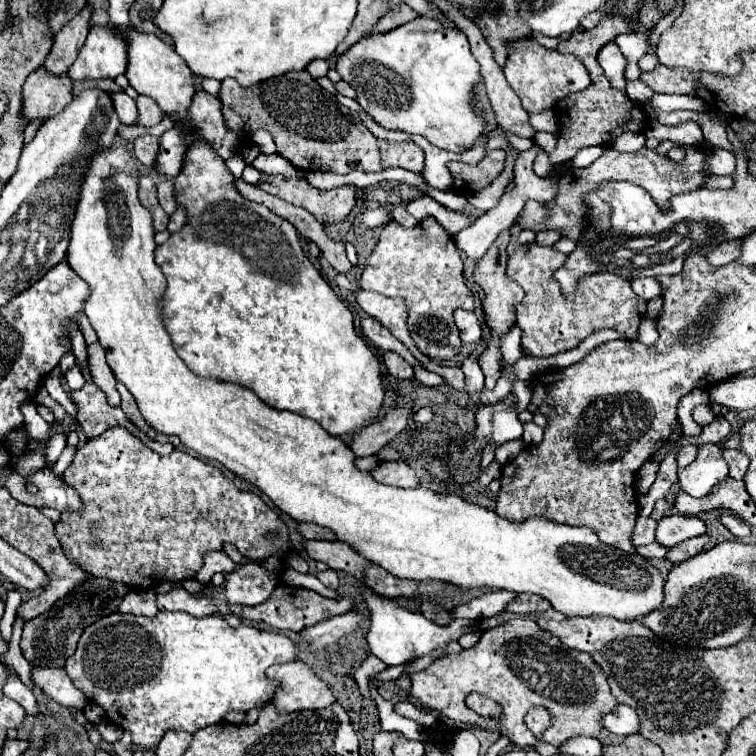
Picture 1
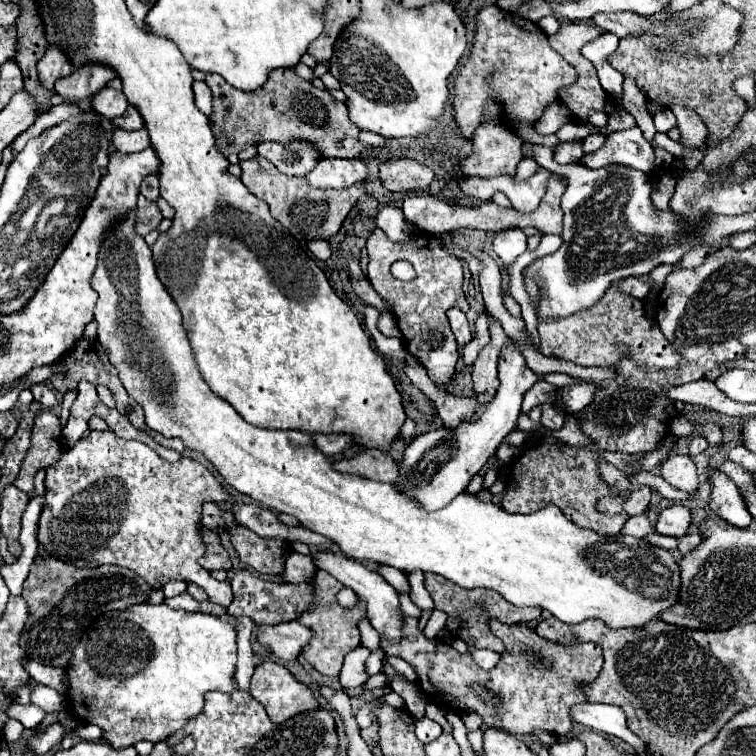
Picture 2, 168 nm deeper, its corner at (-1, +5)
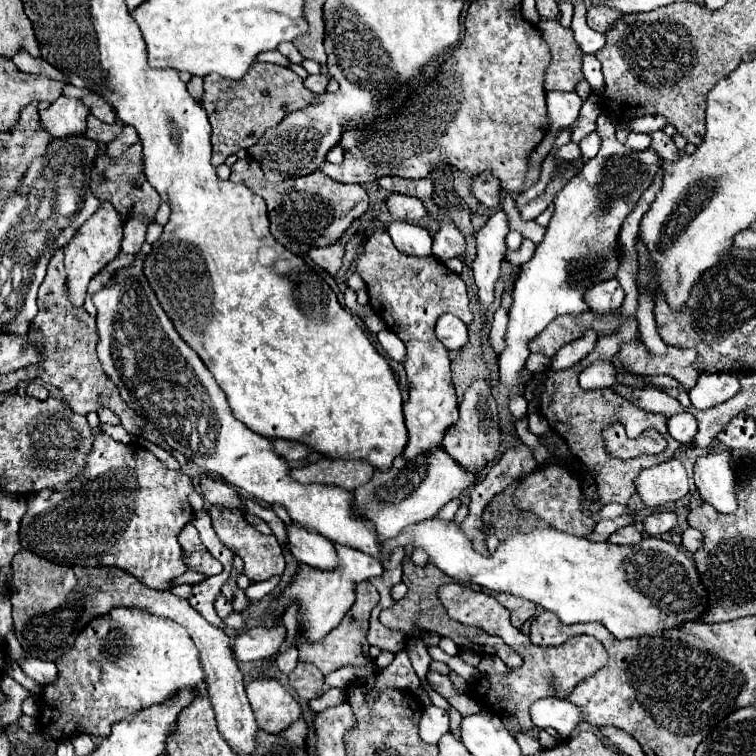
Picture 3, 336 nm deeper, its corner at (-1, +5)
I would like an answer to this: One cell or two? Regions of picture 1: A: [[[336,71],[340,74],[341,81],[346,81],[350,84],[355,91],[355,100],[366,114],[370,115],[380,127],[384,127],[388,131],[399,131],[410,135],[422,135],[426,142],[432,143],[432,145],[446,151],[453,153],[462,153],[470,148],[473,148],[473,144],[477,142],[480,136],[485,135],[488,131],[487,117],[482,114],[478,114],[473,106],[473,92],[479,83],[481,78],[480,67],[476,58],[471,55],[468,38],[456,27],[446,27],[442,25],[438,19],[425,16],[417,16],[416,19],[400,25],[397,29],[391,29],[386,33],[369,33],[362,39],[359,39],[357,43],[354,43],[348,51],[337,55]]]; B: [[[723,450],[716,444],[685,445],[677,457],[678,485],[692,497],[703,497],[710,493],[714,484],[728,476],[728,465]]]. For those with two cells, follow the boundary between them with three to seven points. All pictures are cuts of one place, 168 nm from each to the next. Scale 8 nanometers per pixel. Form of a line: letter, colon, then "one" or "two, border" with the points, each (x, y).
A: one
B: two, border (699, 447), (695, 458), (678, 469)

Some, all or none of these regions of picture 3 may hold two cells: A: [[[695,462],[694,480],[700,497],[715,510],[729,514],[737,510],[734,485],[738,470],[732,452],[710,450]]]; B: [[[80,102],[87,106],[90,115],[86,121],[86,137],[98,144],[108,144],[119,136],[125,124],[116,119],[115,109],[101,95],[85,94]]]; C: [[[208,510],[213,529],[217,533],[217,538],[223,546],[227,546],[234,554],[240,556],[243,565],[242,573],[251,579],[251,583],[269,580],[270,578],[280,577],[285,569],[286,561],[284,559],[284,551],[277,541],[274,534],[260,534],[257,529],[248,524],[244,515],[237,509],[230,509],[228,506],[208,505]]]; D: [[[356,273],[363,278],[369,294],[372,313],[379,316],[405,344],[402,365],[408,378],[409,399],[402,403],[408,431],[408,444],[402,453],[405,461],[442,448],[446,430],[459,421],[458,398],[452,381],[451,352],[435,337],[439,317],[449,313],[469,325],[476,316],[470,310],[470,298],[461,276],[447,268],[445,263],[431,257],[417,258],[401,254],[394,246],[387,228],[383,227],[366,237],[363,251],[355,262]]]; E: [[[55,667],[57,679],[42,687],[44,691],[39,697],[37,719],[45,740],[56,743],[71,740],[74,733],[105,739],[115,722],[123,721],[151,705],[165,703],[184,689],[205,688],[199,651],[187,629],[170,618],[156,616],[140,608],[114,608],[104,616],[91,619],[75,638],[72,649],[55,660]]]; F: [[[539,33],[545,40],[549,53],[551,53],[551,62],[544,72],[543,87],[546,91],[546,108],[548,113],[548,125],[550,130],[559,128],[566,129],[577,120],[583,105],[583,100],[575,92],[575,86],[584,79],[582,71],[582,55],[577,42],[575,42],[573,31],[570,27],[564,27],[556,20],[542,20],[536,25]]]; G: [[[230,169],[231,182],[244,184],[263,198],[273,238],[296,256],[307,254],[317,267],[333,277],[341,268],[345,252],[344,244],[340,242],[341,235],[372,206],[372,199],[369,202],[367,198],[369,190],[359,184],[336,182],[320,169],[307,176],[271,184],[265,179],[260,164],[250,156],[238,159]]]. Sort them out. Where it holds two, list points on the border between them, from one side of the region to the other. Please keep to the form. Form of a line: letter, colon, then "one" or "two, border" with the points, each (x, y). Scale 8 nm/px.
A: one
B: two, border (90, 115), (92, 114), (101, 121), (109, 123), (116, 120)
C: one
D: one
E: one
F: two, border (573, 91), (549, 90), (546, 92)
G: two, border (339, 241), (335, 241), (330, 245), (311, 247), (306, 253)

